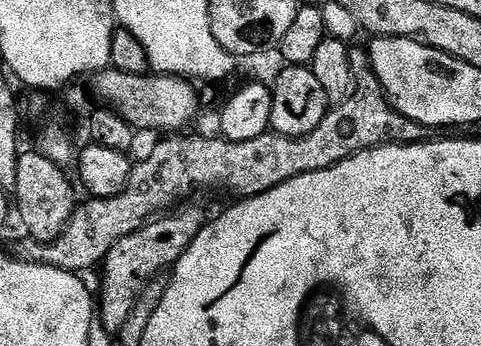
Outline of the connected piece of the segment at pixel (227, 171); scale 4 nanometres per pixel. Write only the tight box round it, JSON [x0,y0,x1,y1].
[18,47,426,275]

